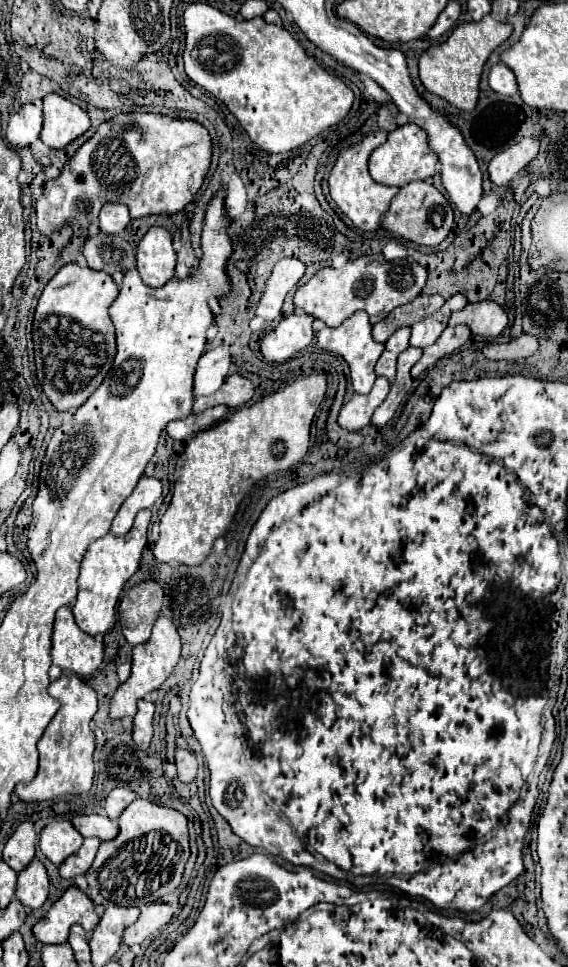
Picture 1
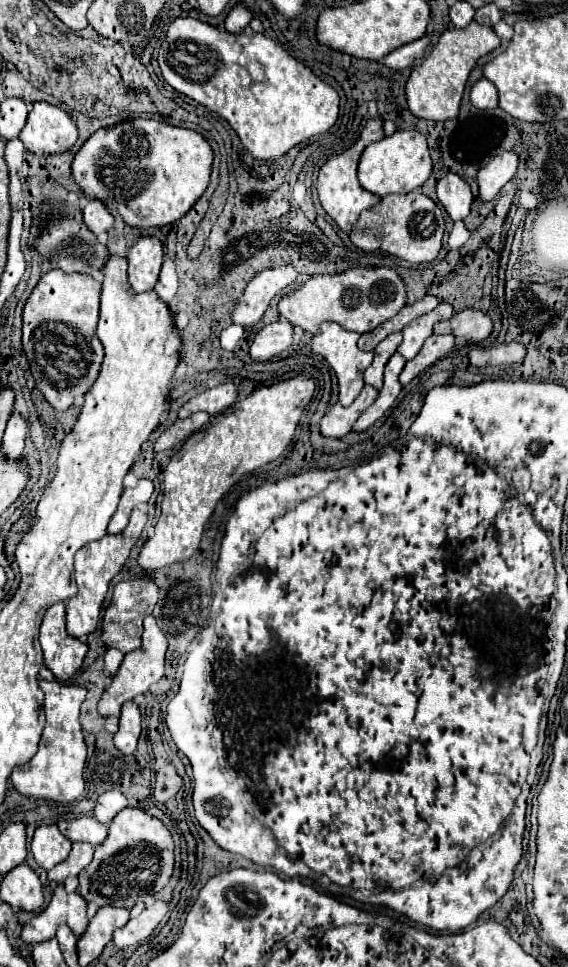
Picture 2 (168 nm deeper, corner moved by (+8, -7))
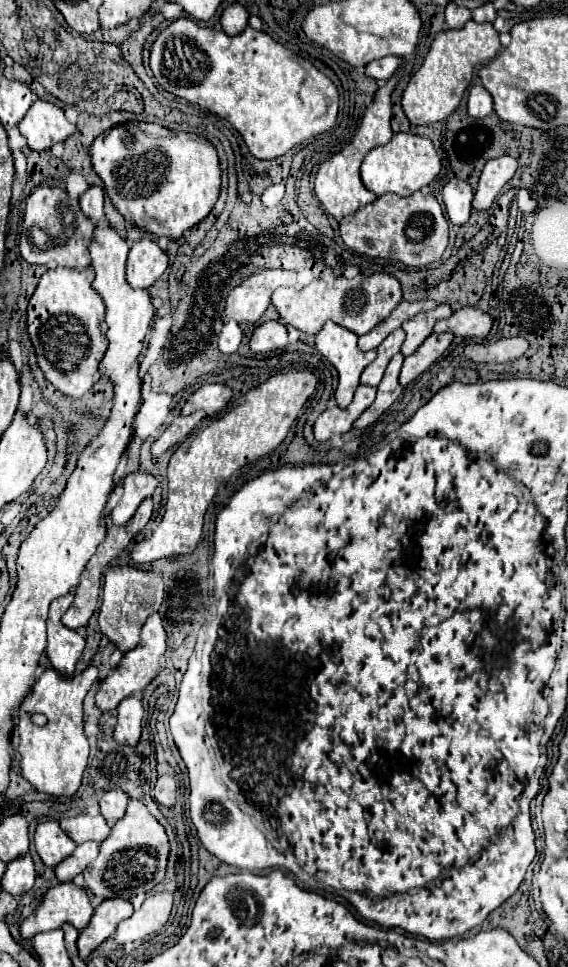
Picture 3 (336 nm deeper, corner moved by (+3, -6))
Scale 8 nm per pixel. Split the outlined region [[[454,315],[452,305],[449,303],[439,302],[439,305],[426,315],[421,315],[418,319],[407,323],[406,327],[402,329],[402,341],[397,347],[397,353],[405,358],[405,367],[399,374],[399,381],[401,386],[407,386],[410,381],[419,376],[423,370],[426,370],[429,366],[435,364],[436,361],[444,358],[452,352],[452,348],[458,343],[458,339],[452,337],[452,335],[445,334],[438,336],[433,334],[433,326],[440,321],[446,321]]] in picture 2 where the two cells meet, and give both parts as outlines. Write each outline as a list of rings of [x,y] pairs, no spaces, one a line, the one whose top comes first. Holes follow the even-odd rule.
[[[439,302],[439,305],[426,315],[407,323],[402,329],[402,341],[397,347],[397,353],[405,360],[410,360],[419,353],[423,343],[433,334],[433,326],[440,321],[446,321],[454,315],[452,305]]]
[[[431,334],[423,343],[419,353],[413,359],[406,360],[403,371],[399,374],[401,386],[407,386],[410,381],[419,376],[423,370],[435,364],[436,361],[444,358],[452,352],[452,348],[458,343],[458,339],[452,335],[445,334],[438,336]]]

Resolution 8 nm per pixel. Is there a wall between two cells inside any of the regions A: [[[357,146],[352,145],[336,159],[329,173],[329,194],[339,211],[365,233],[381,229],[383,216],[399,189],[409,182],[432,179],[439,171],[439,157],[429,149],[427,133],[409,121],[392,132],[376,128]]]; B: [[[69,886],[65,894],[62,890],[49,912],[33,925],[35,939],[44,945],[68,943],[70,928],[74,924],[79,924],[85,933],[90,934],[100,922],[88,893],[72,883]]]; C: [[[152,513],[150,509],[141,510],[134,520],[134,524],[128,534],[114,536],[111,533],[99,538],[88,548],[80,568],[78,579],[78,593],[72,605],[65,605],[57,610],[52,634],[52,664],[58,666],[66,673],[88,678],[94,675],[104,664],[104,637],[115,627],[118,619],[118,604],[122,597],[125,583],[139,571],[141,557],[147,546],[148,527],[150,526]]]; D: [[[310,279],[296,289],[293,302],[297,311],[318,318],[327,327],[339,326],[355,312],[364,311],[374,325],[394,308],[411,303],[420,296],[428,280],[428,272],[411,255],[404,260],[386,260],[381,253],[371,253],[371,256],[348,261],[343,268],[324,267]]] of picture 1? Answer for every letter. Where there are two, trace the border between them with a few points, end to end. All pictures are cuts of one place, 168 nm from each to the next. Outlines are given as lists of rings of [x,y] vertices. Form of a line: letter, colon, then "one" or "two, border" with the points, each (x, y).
A: two, border (388, 132), (385, 141), (368, 157), (367, 167), (377, 182), (399, 188)
B: one
C: two, border (72, 605), (71, 611), (74, 621), (84, 631), (102, 640)
D: one

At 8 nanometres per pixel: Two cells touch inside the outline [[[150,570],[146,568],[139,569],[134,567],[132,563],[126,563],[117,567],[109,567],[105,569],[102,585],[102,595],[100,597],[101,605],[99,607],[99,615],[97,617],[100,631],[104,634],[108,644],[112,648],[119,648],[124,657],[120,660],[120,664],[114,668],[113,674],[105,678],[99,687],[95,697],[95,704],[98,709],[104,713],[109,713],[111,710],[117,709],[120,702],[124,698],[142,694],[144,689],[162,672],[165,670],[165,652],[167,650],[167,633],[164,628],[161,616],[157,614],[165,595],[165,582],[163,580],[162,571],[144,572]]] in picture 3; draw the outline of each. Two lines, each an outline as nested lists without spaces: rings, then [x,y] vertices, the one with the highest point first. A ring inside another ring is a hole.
[[[126,563],[117,567],[109,567],[105,569],[102,585],[102,595],[100,597],[101,605],[99,607],[99,615],[97,617],[100,631],[104,634],[108,644],[112,648],[119,648],[123,653],[133,650],[140,642],[142,626],[146,623],[147,618],[151,614],[157,613],[165,595],[165,582],[163,580],[162,571],[144,572],[150,570],[146,568],[139,569],[134,567],[132,563]]]
[[[157,613],[151,614],[147,618],[146,623],[142,626],[140,642],[130,650],[124,653],[124,657],[120,660],[120,664],[114,668],[113,674],[105,678],[99,687],[95,697],[95,704],[98,709],[104,713],[109,713],[111,710],[117,709],[120,702],[124,698],[142,694],[144,689],[162,672],[165,670],[165,652],[167,650],[167,633],[164,628],[161,616]]]

